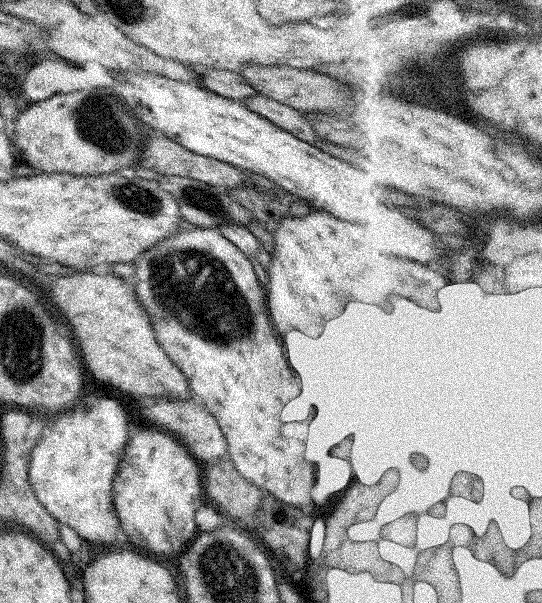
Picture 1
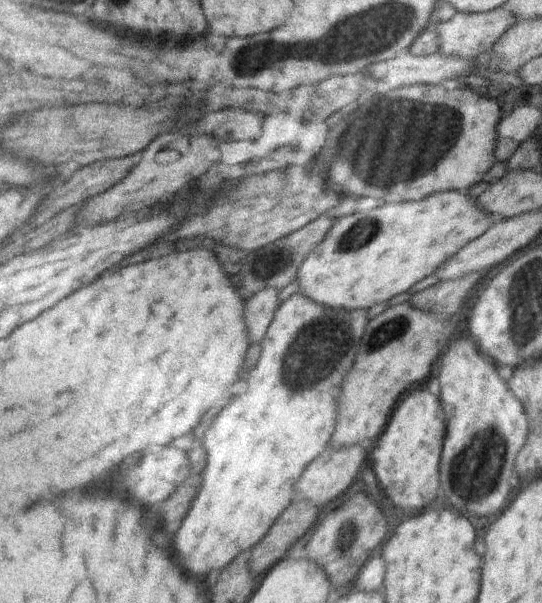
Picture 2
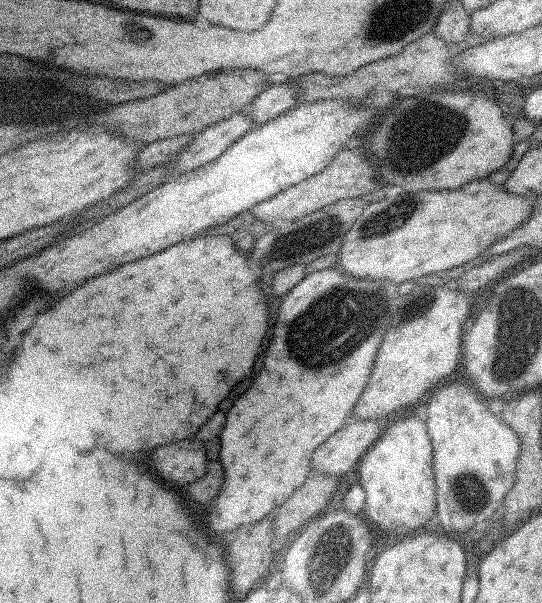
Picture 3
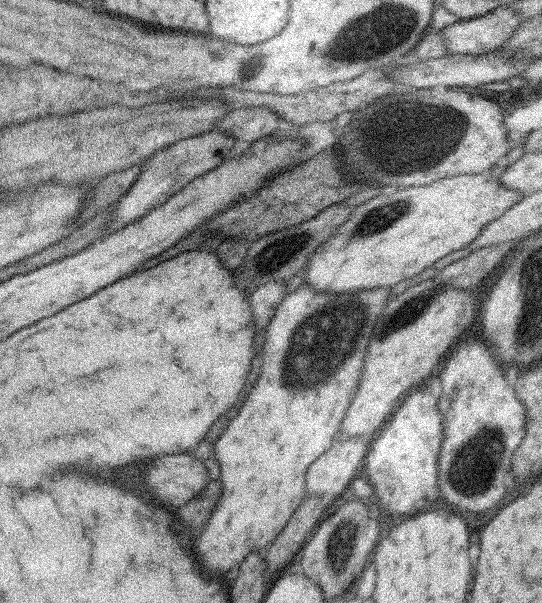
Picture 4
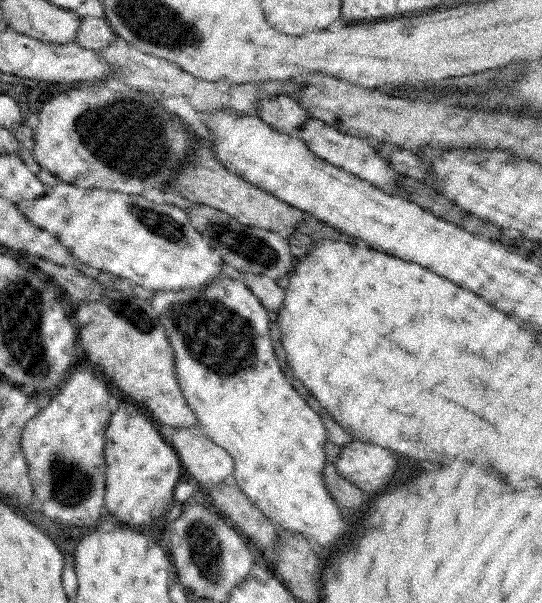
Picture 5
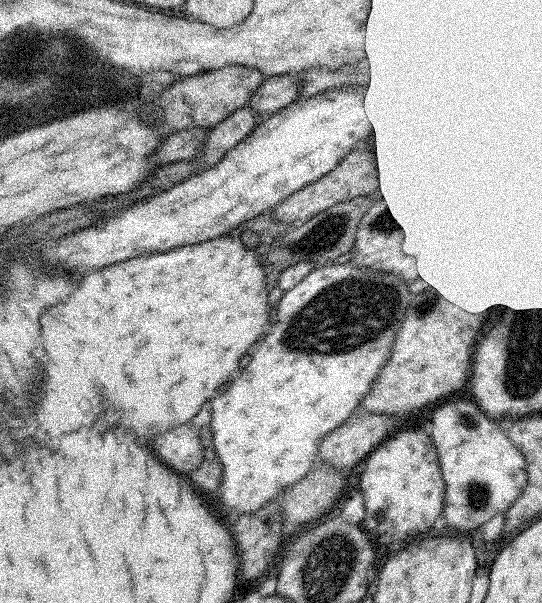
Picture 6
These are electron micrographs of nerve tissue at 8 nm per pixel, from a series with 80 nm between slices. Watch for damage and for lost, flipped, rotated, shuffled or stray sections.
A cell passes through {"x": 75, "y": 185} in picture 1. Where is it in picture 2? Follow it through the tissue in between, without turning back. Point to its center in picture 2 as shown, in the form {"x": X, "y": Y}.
{"x": 369, "y": 258}

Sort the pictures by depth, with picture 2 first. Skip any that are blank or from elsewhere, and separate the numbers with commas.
2, 4, 5, 3, 6, 1

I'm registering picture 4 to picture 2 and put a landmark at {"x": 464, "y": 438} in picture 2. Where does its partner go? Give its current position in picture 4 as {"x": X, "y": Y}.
{"x": 467, "y": 429}

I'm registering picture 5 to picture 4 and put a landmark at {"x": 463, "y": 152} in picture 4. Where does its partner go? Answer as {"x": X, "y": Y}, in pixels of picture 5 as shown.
{"x": 85, "y": 160}

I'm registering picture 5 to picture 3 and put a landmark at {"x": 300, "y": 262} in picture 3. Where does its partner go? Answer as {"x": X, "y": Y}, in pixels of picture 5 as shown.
{"x": 241, "y": 262}

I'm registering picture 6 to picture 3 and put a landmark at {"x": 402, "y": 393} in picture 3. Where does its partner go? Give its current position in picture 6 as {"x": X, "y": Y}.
{"x": 407, "y": 397}

